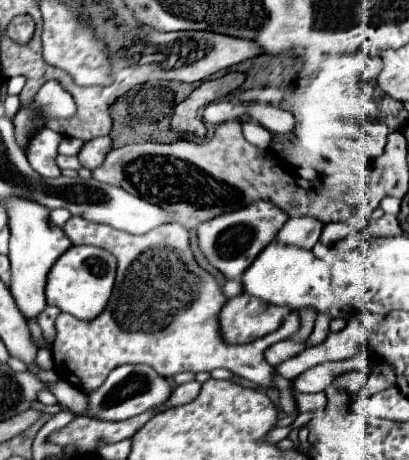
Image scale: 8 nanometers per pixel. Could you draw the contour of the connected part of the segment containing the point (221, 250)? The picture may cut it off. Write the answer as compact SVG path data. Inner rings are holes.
M256 201L250 207L244 207L228 215L220 215L212 221L198 225L198 247L210 261L210 265L218 269L226 279L238 279L258 257L258 253L276 237L278 229L286 223L286 219L286 213L282 213L276 205L270 205L268 201Z

